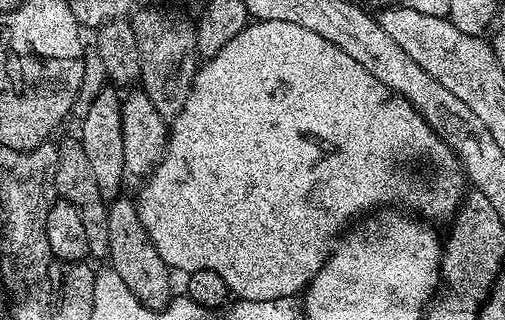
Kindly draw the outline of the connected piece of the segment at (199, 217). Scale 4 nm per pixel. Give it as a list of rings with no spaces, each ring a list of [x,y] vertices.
[[[252,20],[233,39],[229,39],[229,43],[225,43],[217,55],[206,58],[202,63],[203,66],[200,64],[196,68],[185,107],[170,122],[167,151],[159,166],[146,178],[144,185],[147,186],[137,196],[141,223],[149,239],[153,239],[157,255],[161,255],[161,259],[165,259],[172,270],[183,269],[184,274],[202,269],[217,271],[217,275],[225,279],[228,290],[236,298],[244,301],[276,301],[282,297],[302,294],[330,257],[340,236],[338,233],[354,217],[370,209],[403,204],[407,208],[404,210],[414,211],[420,218],[431,223],[447,221],[455,212],[460,212],[469,182],[458,155],[433,132],[429,123],[421,119],[418,111],[404,97],[385,87],[385,83],[373,79],[373,75],[369,75],[369,71],[365,71],[357,59],[349,59],[341,47],[329,43],[329,39],[321,39],[317,31],[309,31],[309,27],[297,27],[297,23]]]

